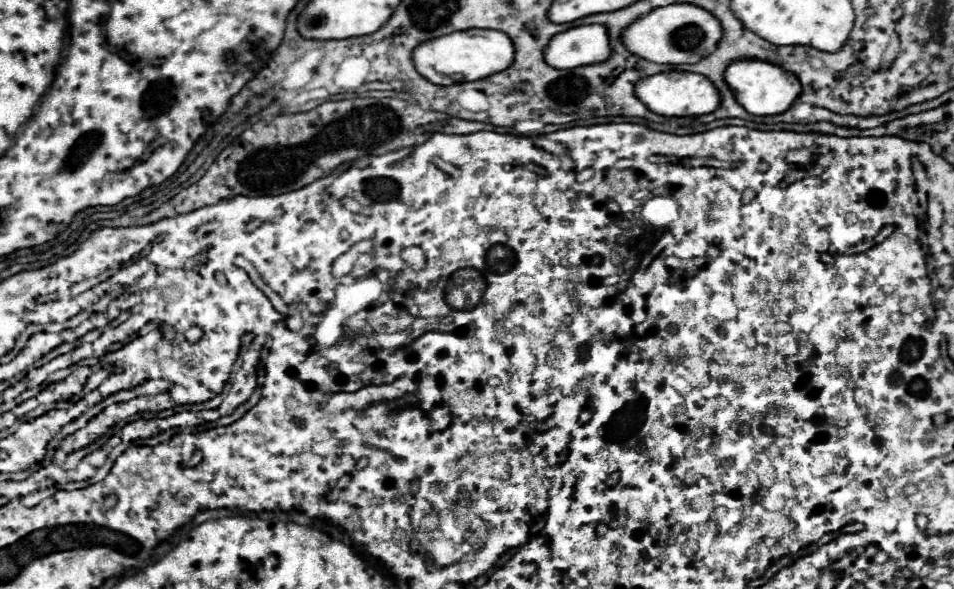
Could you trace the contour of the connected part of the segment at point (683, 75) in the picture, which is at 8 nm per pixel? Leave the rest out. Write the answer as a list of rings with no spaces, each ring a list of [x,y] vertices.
[[[673,69],[667,73],[655,73],[651,77],[639,79],[635,83],[635,95],[647,109],[665,117],[697,117],[713,113],[719,107],[719,93],[715,93],[711,81],[707,81],[707,77],[699,73],[689,73],[689,71]]]

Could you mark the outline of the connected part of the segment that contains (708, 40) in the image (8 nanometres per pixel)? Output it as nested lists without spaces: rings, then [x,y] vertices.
[[[675,3],[675,5],[657,7],[647,15],[639,17],[637,21],[633,21],[629,27],[623,29],[621,41],[629,53],[641,59],[653,63],[679,65],[679,63],[697,63],[701,57],[711,55],[721,35],[723,29],[711,13],[691,3]]]

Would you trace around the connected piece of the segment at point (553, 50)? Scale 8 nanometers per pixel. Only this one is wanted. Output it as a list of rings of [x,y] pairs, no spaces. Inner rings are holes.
[[[581,25],[549,39],[543,57],[553,69],[575,69],[605,61],[611,55],[607,29],[603,25]]]

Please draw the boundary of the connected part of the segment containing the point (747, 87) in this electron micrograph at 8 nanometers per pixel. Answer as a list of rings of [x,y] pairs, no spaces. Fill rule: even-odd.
[[[735,59],[725,69],[725,83],[733,91],[739,105],[743,105],[751,115],[777,115],[791,107],[799,97],[799,79],[779,65],[759,59]]]

